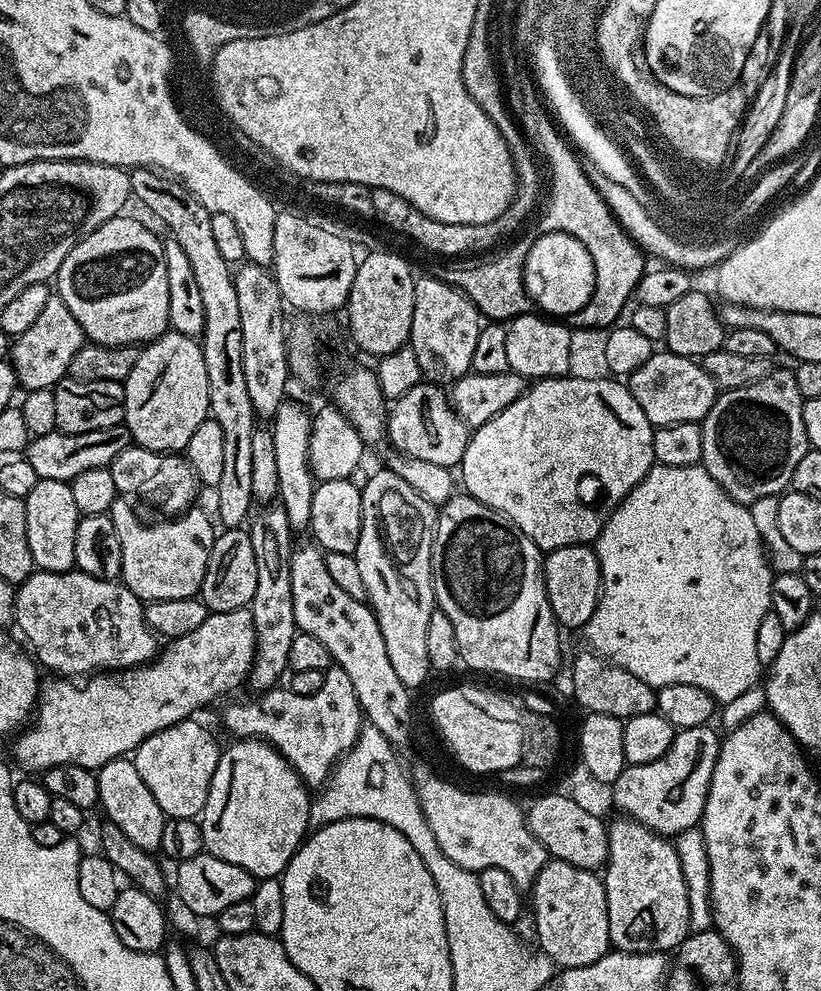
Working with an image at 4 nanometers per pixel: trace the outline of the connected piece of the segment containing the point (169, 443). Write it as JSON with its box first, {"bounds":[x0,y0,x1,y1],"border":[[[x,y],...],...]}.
{"bounds":[124,331,210,454],"border":[[[167,331],[163,336],[140,348],[138,362],[134,362],[134,370],[124,381],[124,425],[128,428],[128,435],[139,447],[148,448],[157,454],[164,452],[183,453],[188,447],[194,430],[202,426],[204,420],[209,419],[208,399],[210,386],[206,378],[206,358],[199,339]]]}

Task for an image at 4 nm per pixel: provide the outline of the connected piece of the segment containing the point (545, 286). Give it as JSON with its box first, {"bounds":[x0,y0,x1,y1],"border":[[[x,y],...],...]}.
{"bounds":[522,228,599,317],"border":[[[554,228],[550,230],[550,234],[542,234],[540,238],[536,238],[530,248],[532,254],[524,256],[522,286],[526,289],[526,299],[532,309],[537,308],[541,313],[555,314],[557,317],[567,317],[591,304],[594,283],[599,283],[596,258],[592,256],[588,244],[580,246],[578,236],[571,228]]]}

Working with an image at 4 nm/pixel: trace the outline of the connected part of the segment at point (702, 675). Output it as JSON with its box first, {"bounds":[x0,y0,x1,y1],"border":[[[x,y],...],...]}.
{"bounds":[582,463,774,705],"border":[[[653,463],[646,478],[642,478],[642,482],[638,482],[638,486],[634,486],[634,490],[630,490],[630,494],[626,494],[623,502],[608,516],[603,530],[594,541],[594,547],[600,567],[600,597],[590,622],[582,629],[582,635],[588,639],[587,647],[591,651],[634,674],[634,678],[642,678],[642,682],[652,688],[659,690],[671,684],[698,686],[698,690],[706,690],[706,694],[710,694],[721,705],[729,704],[734,698],[738,698],[738,694],[746,694],[746,690],[757,687],[762,676],[762,665],[758,662],[758,625],[772,607],[774,573],[768,564],[764,543],[754,526],[749,505],[734,502],[734,498],[730,498],[730,494],[726,494],[726,490],[722,490],[722,486],[714,482],[714,478],[710,478],[703,463],[694,466]]]}

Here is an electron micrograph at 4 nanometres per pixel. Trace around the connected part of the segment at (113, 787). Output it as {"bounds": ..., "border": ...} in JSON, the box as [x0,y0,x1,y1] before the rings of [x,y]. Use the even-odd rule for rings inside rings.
{"bounds":[96,756,166,853],"border":[[[119,756],[116,760],[106,762],[96,772],[96,781],[100,795],[99,807],[104,808],[108,815],[105,817],[114,826],[118,826],[118,830],[122,830],[122,834],[126,834],[126,838],[130,838],[134,846],[142,846],[142,850],[155,853],[162,842],[162,826],[166,817],[162,806],[154,802],[150,786],[142,782],[134,762],[128,756]]]}

